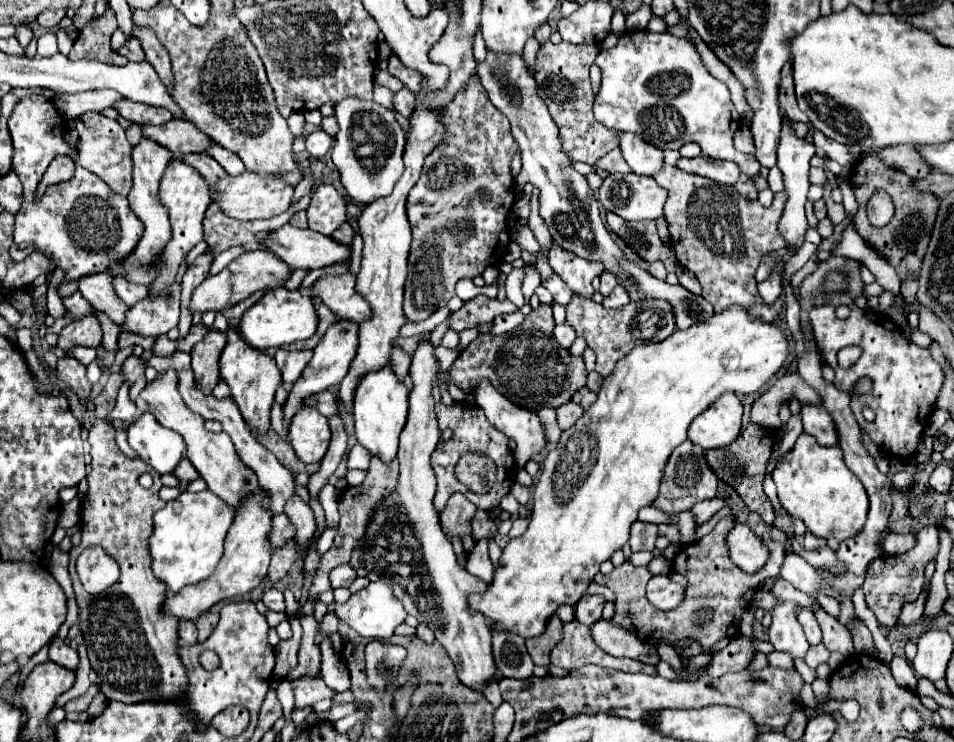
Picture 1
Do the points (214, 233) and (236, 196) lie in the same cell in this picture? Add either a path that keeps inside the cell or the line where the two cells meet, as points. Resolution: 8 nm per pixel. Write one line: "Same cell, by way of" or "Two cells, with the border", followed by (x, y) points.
Two cells, with the border (212, 203), (218, 205), (218, 209), (223, 214), (229, 216), (229, 218), (236, 218), (240, 221), (273, 218), (286, 212), (292, 204)

